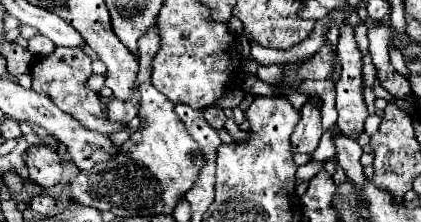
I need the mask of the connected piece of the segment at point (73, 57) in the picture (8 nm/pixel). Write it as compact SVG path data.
M54 48L52 54L34 58L34 62L30 66L32 90L48 94L50 100L54 100L54 104L58 108L62 108L64 112L70 112L70 116L74 116L74 120L78 120L82 126L102 132L102 134L110 134L114 130L124 128L124 124L112 124L110 120L104 118L98 94L92 88L88 88L88 84L86 84L92 74L90 62L92 60L80 48Z

